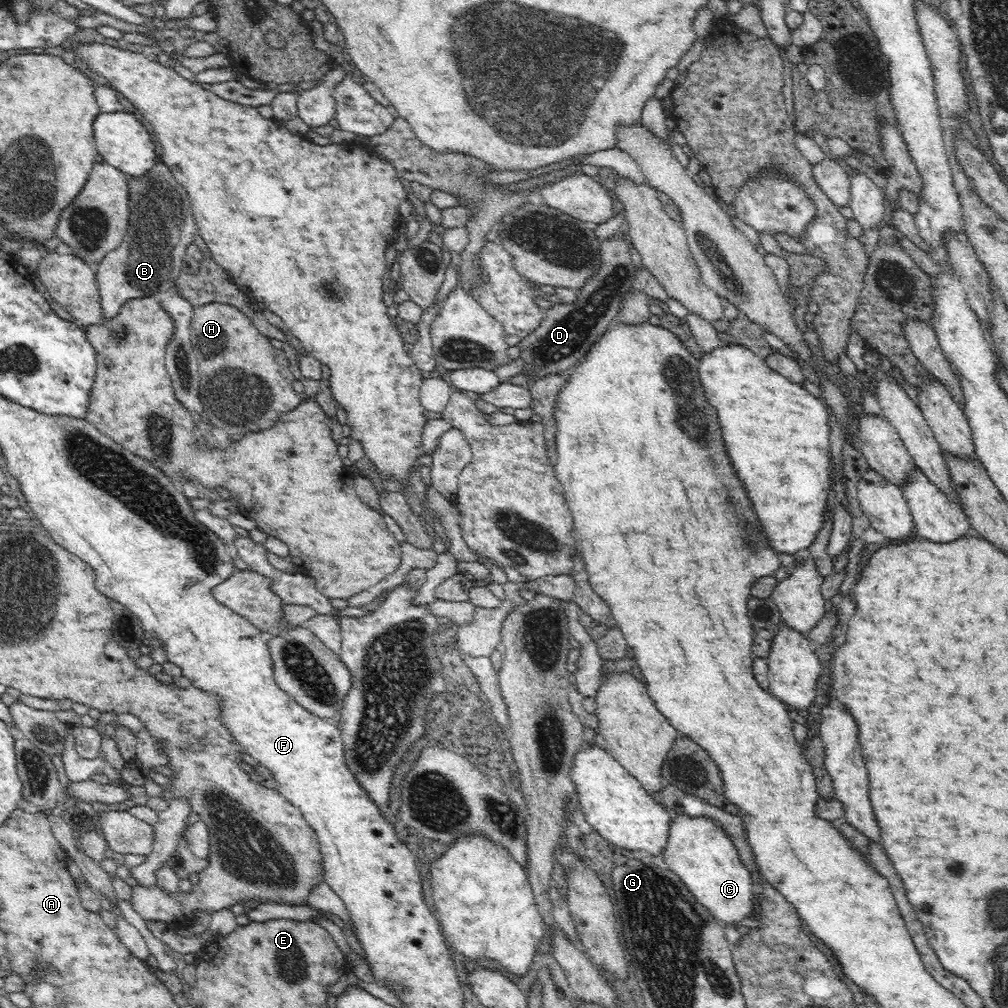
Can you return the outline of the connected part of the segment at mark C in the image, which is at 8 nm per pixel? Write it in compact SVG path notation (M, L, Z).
M678 815L671 821L669 837L662 853L670 872L679 876L696 901L708 908L720 924L738 928L739 923L749 917L756 896L752 892L750 870L742 863L740 853L725 828L721 828L715 820L706 816Z

